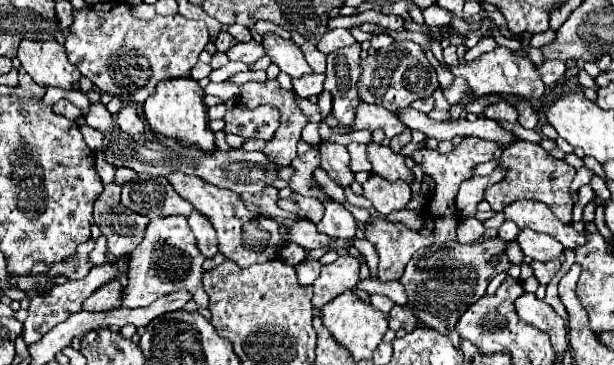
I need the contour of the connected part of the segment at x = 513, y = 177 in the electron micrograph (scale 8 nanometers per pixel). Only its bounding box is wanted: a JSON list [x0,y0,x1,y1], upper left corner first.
[484,142,576,220]

